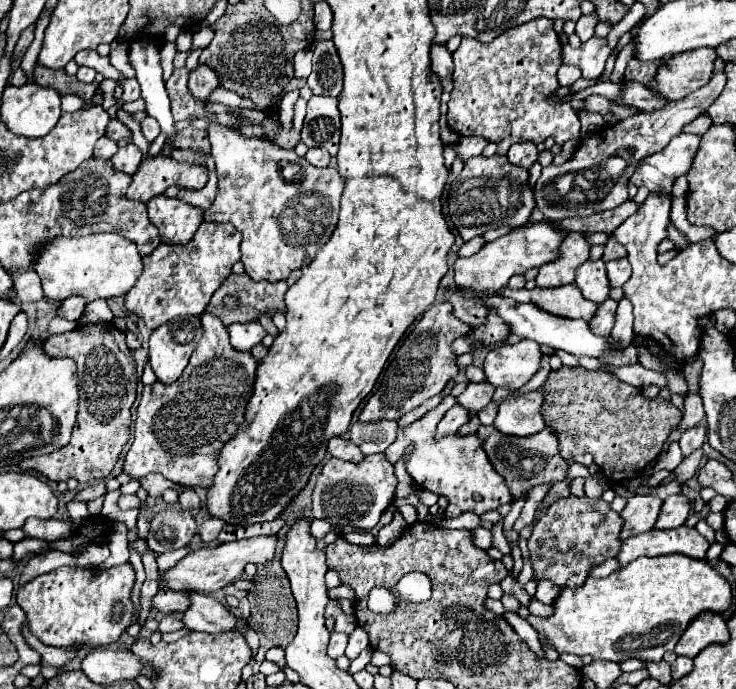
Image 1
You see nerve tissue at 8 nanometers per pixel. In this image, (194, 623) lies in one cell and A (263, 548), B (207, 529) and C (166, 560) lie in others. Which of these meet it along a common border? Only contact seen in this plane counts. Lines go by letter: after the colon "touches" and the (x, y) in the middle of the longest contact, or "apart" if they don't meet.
A: touches (203, 593)
B: apart
C: apart

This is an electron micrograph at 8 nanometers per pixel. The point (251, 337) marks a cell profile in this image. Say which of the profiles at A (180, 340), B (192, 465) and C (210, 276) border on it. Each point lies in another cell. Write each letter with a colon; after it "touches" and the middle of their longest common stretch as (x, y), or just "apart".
A: apart
B: touches (232, 345)
C: apart

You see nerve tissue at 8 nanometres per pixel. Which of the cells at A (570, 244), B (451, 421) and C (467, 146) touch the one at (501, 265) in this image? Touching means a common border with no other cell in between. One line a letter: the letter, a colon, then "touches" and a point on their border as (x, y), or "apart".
A: touches (556, 253)
B: apart
C: apart

